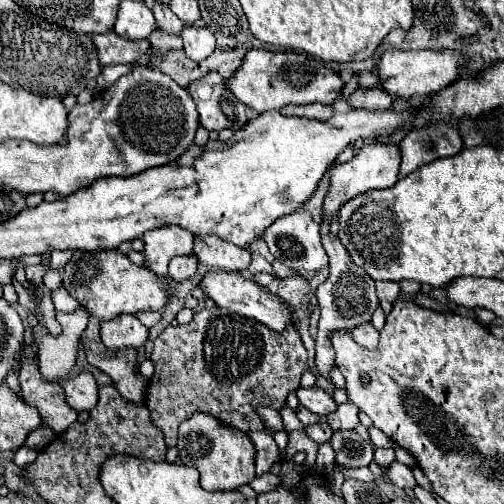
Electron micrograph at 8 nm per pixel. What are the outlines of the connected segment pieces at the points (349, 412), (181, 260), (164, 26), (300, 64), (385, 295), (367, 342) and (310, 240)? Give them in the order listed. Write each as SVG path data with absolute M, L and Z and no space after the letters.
M352 402L338 404L338 408L332 414L328 414L328 424L330 424L330 428L334 432L340 432L340 430L356 430L356 426L360 424L358 408Z
M176 256L176 258L172 258L172 262L170 262L168 276L170 276L174 282L190 280L190 278L196 274L196 264L198 264L198 260L196 260L194 256Z
M152 6L152 12L154 12L154 18L156 18L156 26L158 30L166 32L166 34L172 34L172 36L178 36L184 28L184 24L176 18L176 14L172 14L170 6Z
M250 50L242 62L242 68L228 82L234 96L252 108L254 112L282 110L288 104L332 104L342 96L344 80L336 70L322 66L318 60L308 58L302 52L270 52L270 50Z
M376 282L376 292L380 300L388 300L388 302L396 302L402 294L398 282Z
M364 324L364 326L354 328L352 336L360 346L364 346L368 350L376 350L376 346L378 346L378 330L372 324Z
M304 208L296 210L294 214L288 214L286 218L278 218L268 230L264 232L264 240L270 248L270 252L288 268L294 268L296 272L318 272L328 270L328 256L320 244L320 230L318 224L310 218Z

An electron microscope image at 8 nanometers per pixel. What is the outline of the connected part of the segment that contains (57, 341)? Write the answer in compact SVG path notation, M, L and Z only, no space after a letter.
M84 306L74 312L56 310L56 320L62 326L62 334L58 338L34 336L34 340L38 346L38 366L42 378L52 384L62 384L70 378L72 368L76 366L80 336L90 320L90 312Z

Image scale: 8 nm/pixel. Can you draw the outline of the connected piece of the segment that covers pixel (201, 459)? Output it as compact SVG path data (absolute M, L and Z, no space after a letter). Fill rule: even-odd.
M204 412L192 414L178 428L178 458L184 466L194 466L200 472L200 486L208 492L238 490L256 478L254 458L256 446L240 428L220 422L220 418Z

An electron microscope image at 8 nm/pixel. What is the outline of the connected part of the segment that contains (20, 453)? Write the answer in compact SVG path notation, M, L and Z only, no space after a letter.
M22 446L22 448L18 448L18 450L16 450L16 458L14 458L14 462L16 462L20 468L30 466L32 462L36 462L38 454L40 454L40 450L38 450L38 448L28 448L28 446Z

